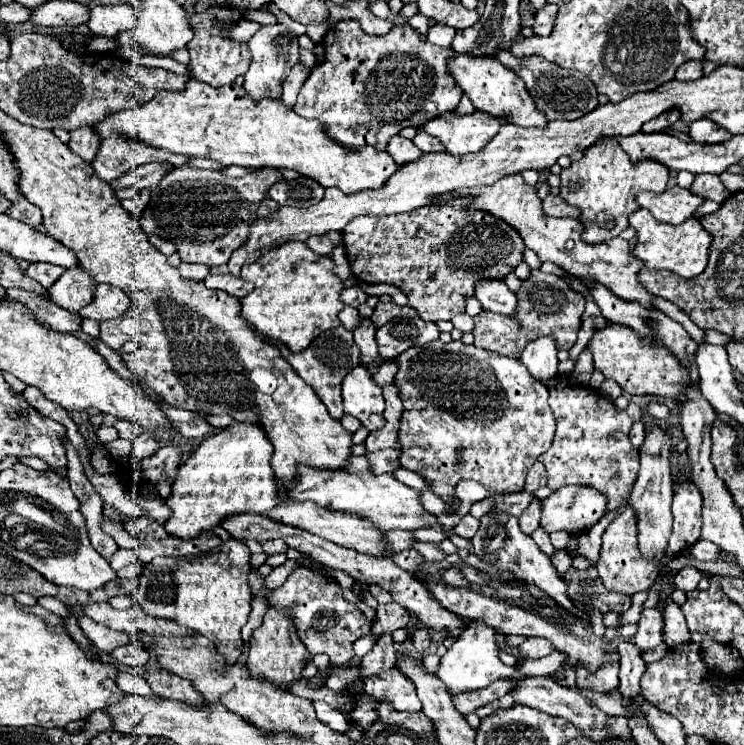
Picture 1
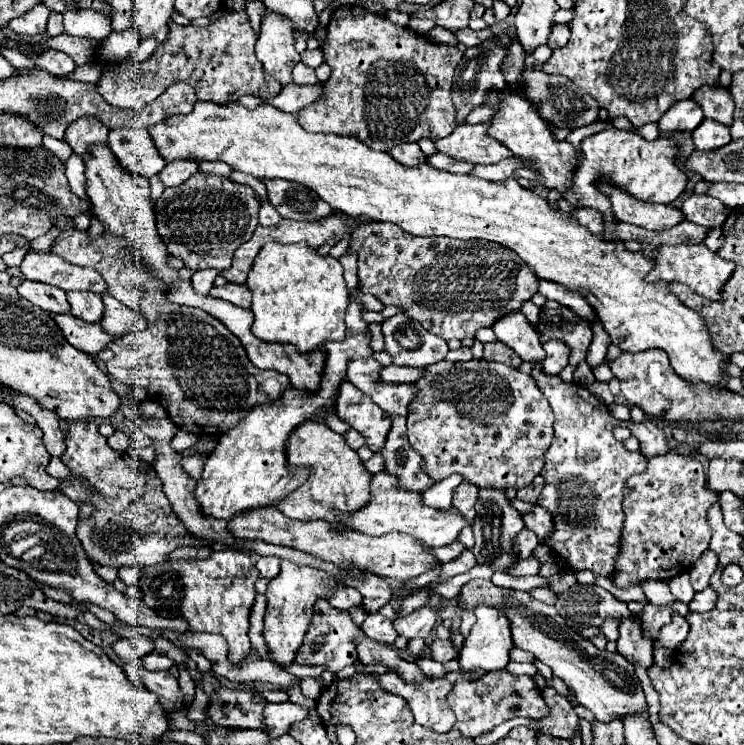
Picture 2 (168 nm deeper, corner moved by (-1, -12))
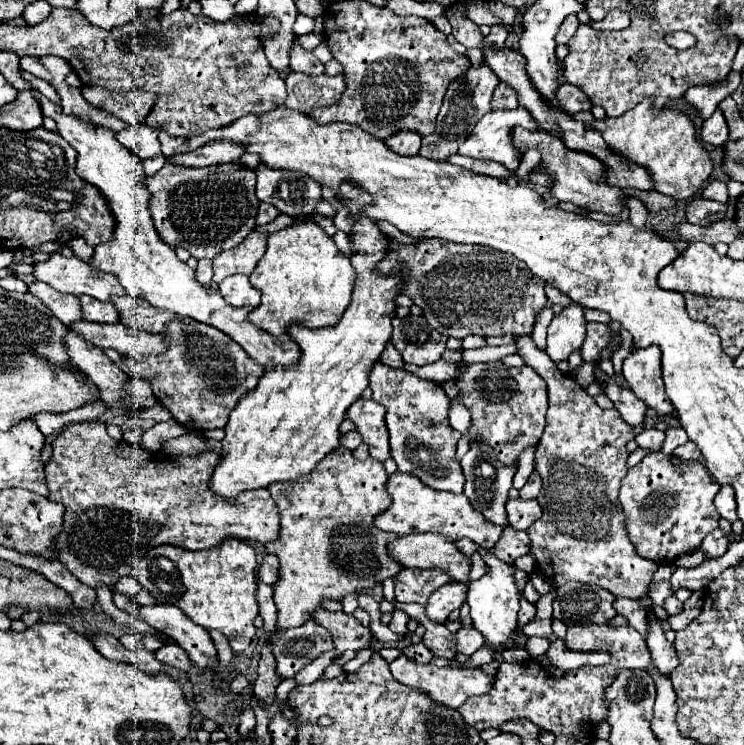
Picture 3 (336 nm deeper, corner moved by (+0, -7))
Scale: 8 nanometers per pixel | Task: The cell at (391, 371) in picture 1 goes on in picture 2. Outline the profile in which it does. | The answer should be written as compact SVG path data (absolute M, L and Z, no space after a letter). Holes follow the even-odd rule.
M385 366L381 374L381 380L389 380L391 384L413 384L423 376L423 368L395 368L395 366Z

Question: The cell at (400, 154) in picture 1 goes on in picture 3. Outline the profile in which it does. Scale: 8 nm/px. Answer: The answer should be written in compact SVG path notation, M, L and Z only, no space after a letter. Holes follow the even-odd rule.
M398 131L390 135L390 139L384 141L394 153L400 155L418 155L418 149L422 145L422 135L416 131Z

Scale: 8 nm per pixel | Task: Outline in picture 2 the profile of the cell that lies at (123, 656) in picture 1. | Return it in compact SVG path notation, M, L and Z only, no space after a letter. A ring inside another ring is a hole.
M151 652L143 658L143 664L145 668L149 670L169 670L175 662L171 658L167 658L165 654L159 654L159 652Z

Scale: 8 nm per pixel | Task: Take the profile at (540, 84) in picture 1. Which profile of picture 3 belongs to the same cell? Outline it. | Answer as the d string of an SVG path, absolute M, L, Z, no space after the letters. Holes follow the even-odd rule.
M564 83L564 85L558 89L558 101L560 101L562 107L566 107L566 111L570 111L570 113L590 111L590 109L592 109L592 103L590 103L590 99L586 97L586 93L584 93L578 85L572 85L572 83Z

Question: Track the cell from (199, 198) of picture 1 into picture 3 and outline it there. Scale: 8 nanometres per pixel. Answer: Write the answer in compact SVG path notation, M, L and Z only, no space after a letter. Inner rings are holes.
M166 163L156 175L144 179L144 185L152 195L150 213L158 235L170 247L184 247L196 259L214 259L218 253L242 243L254 231L260 205L254 183L254 171L240 165L234 171L216 171L200 181L198 167Z

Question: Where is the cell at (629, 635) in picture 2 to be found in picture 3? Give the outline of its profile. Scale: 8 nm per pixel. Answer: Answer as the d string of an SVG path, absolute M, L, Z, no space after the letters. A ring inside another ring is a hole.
M616 597L614 607L616 607L616 611L620 615L624 615L628 619L630 627L634 627L638 633L646 635L646 631L648 631L648 611L646 611L646 607L644 607L642 601Z

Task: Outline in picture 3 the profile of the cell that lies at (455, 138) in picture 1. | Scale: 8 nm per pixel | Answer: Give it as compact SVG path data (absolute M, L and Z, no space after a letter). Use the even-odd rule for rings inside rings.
M516 107L512 111L490 111L476 123L474 133L466 139L466 143L462 143L458 153L468 155L472 159L498 161L498 163L502 163L502 165L506 165L510 169L518 169L522 153L512 143L512 129L514 127L526 127L528 131L540 131L540 125L534 121L534 117L524 107Z

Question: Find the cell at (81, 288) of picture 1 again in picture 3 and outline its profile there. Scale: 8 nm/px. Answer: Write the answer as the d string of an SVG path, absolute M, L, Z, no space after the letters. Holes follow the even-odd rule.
M86 295L80 297L84 319L94 323L118 323L120 315L112 303L102 303L98 299L90 299Z

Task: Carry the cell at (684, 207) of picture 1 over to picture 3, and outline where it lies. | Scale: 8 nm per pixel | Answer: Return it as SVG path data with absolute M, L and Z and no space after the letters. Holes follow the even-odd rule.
M514 131L514 143L518 143L518 147L526 143L528 147L536 147L542 153L540 167L546 167L546 171L554 175L554 187L550 187L550 191L558 201L570 201L576 207L602 211L606 215L618 215L622 211L624 203L618 201L620 191L616 187L606 187L606 183L602 183L602 163L598 163L598 159L570 151L562 141L550 139L546 131Z

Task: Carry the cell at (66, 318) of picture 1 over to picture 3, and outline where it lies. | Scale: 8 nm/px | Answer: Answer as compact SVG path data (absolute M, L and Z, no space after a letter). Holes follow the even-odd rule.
M78 321L70 325L80 333L86 341L94 343L100 349L116 349L120 355L136 357L136 355L158 355L166 351L164 335L150 335L146 331L130 329L122 323L100 325L90 321Z

